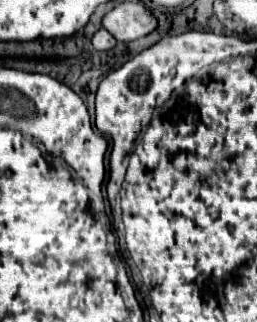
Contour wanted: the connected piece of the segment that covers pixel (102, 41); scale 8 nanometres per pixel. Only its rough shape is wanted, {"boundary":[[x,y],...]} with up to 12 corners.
{"boundary":[[98,29],[92,45],[98,51],[108,51],[116,39],[106,29]]}

